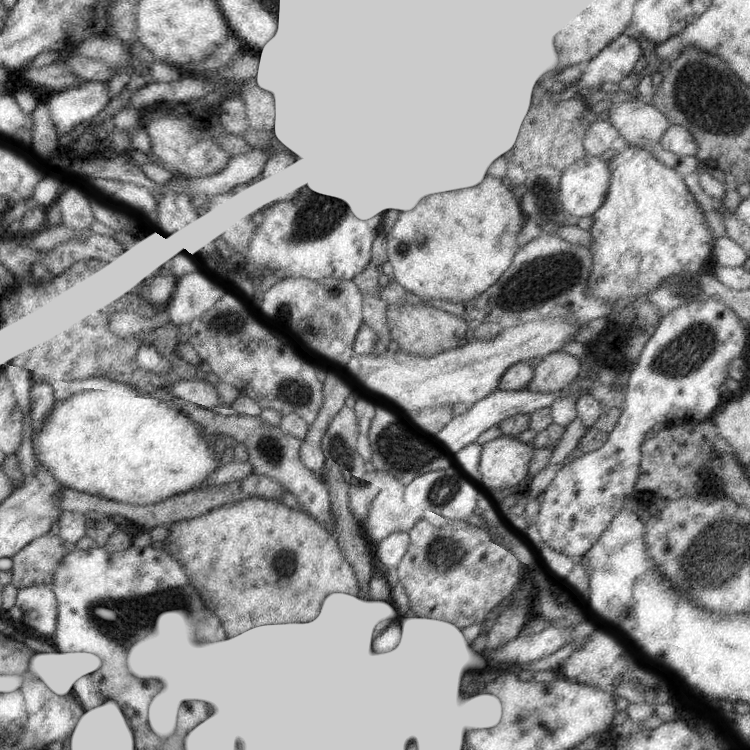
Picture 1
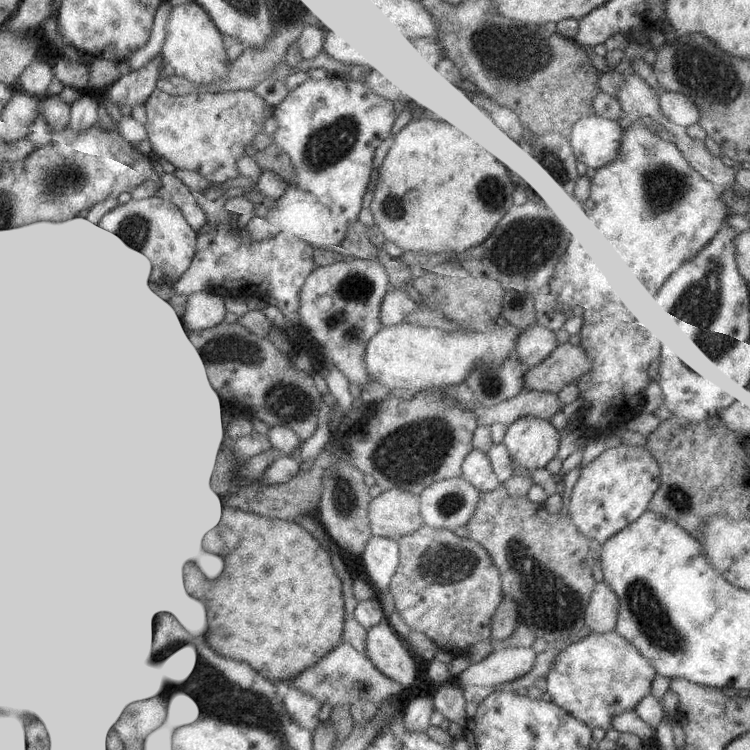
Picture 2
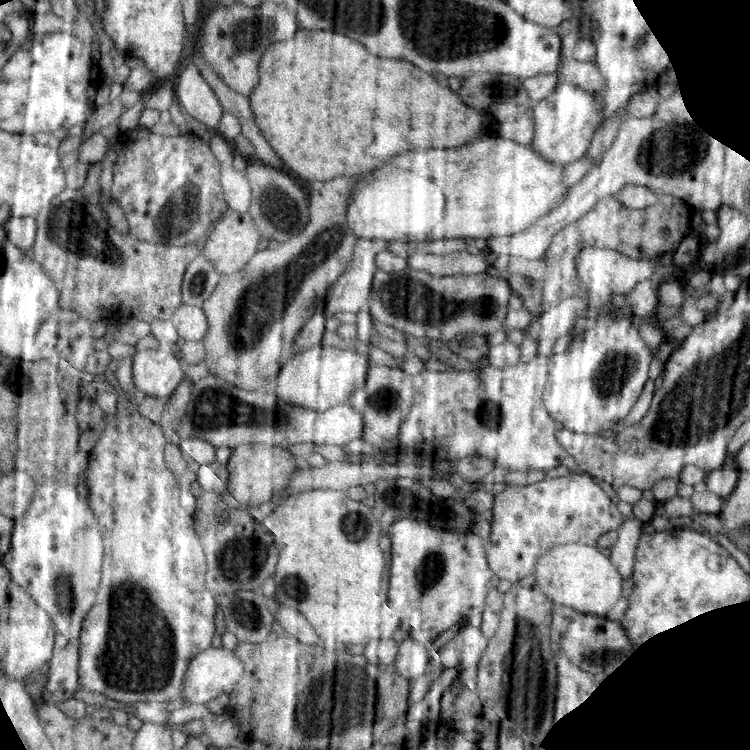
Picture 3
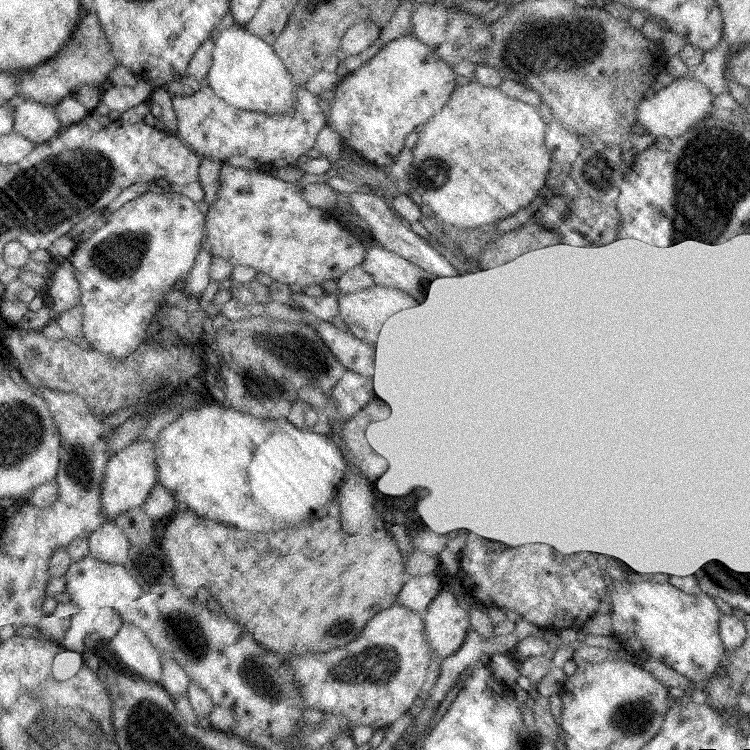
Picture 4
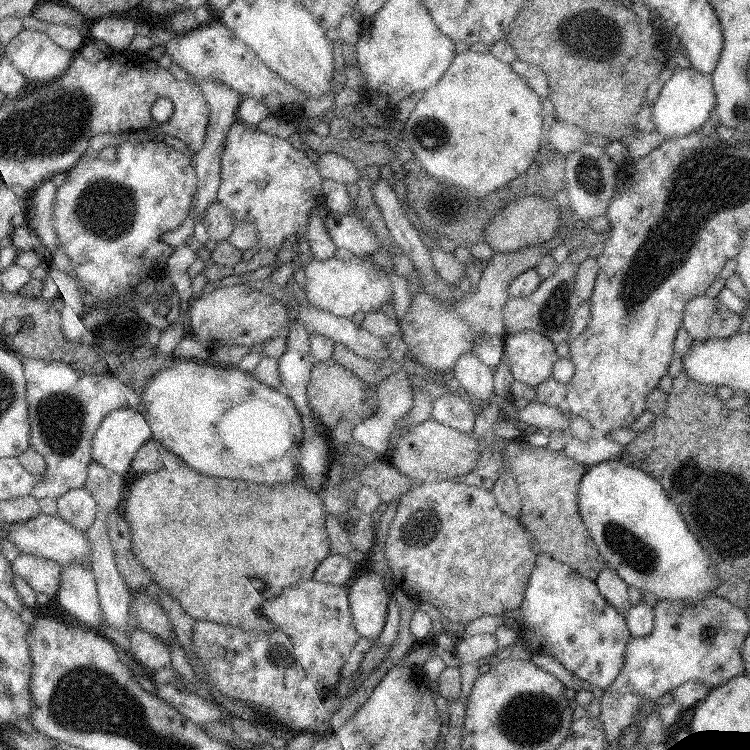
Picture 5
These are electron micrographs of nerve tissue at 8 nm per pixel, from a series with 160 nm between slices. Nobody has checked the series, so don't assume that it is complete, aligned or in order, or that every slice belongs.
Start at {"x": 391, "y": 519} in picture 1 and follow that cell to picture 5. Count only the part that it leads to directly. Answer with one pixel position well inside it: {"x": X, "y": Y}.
{"x": 431, "y": 452}

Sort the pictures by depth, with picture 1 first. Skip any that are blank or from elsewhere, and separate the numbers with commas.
1, 2, 3, 4, 5

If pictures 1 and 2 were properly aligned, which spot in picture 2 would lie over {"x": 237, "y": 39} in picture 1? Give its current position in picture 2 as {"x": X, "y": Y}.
{"x": 217, "y": 50}

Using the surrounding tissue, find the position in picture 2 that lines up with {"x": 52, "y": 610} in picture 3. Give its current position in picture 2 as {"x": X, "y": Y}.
{"x": 733, "y": 266}

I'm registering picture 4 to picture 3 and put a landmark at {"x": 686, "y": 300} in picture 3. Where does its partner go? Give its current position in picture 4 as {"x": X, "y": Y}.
{"x": 37, "y": 289}

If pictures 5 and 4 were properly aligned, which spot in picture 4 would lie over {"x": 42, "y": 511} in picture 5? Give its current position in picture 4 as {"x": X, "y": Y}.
{"x": 75, "y": 552}

